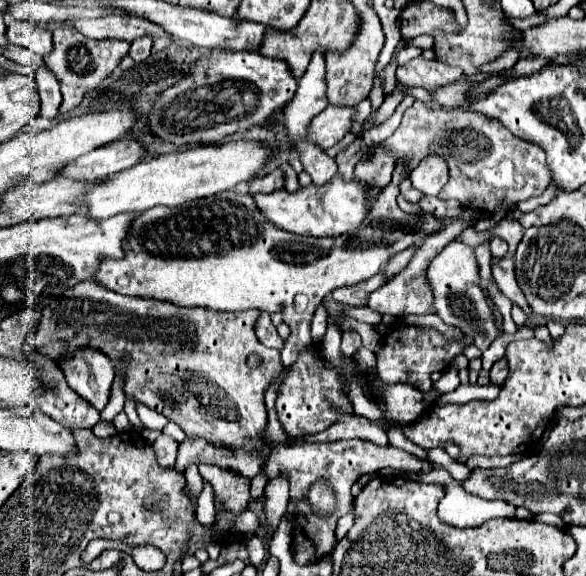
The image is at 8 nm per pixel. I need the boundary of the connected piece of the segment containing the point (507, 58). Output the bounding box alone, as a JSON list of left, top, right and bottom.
[482,48,522,72]

